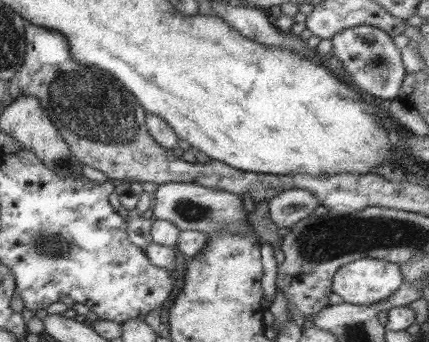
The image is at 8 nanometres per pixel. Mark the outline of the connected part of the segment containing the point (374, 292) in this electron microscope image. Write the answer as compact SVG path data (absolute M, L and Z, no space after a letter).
M360 258L344 263L334 271L330 289L331 292L342 298L343 303L370 306L391 297L403 281L400 265L382 259Z

